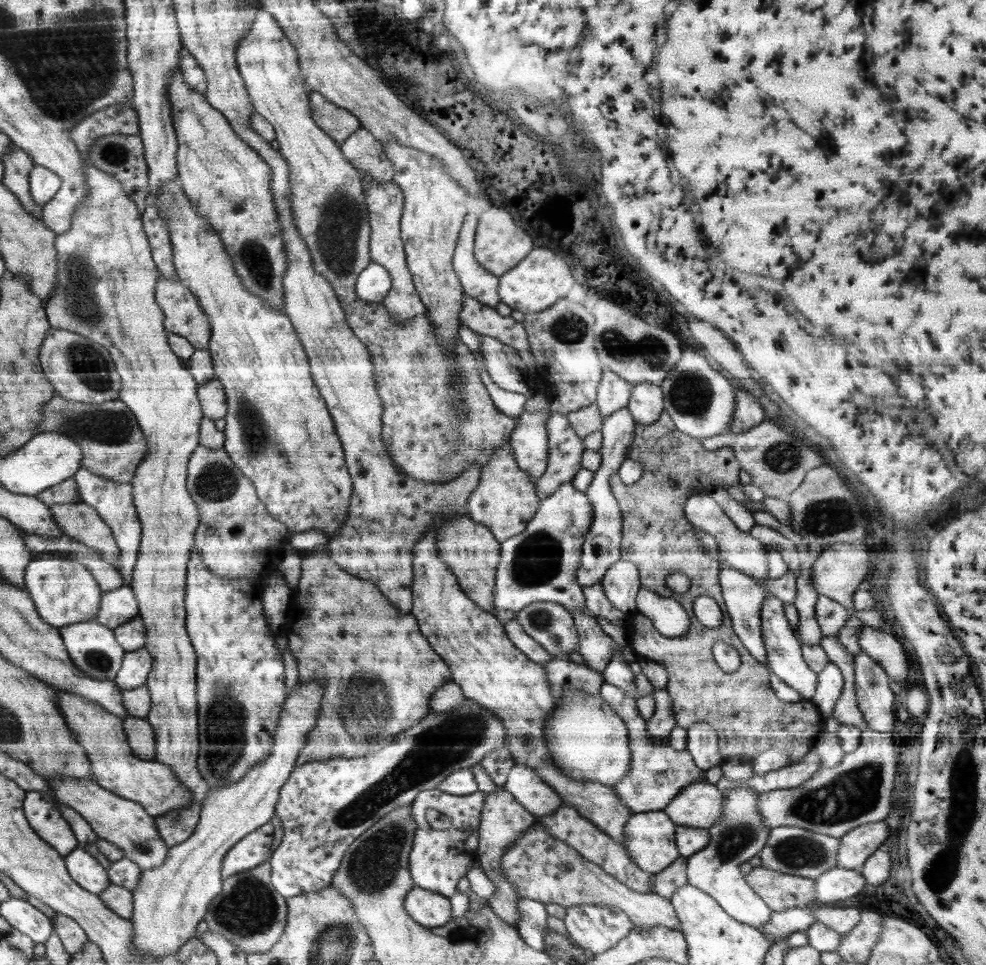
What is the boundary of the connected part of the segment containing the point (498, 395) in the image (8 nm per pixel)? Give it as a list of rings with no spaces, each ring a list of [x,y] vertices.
[[[485,366],[478,367],[478,374],[480,374],[480,378],[499,412],[511,417],[518,417],[524,412],[527,399],[523,394],[500,388],[500,386],[492,381]]]

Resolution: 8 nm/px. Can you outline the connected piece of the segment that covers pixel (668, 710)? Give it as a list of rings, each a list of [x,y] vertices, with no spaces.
[[[667,689],[653,690],[655,711],[652,717],[646,721],[646,733],[656,742],[663,737],[669,737],[670,731],[676,725],[672,700]]]

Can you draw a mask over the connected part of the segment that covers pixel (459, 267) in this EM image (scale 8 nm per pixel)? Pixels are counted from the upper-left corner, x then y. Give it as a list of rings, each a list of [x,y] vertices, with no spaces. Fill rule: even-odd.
[[[468,213],[463,220],[453,255],[453,270],[464,295],[486,306],[500,304],[497,294],[498,278],[479,266],[474,257],[474,238],[479,216]]]

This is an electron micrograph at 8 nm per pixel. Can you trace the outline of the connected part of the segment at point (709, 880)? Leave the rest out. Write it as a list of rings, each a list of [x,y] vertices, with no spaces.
[[[738,786],[724,792],[723,796],[725,812],[714,826],[708,828],[710,842],[686,858],[687,884],[710,894],[734,920],[759,928],[770,920],[773,910],[745,882],[740,865],[759,854],[771,829],[756,811],[758,792],[748,786]]]

